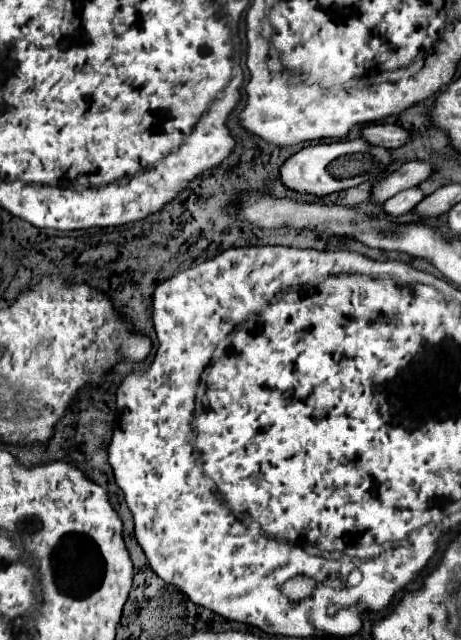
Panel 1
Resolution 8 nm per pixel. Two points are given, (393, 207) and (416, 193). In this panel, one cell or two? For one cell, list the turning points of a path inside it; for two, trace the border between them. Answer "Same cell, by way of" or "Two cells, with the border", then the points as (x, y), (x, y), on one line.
Same cell, by way of (395, 207)

